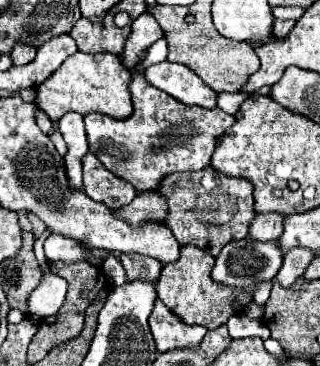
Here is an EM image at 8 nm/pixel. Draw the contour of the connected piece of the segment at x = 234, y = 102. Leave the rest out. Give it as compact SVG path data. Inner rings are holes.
M218 93L218 107L230 115L234 115L240 107L240 103L247 99L250 94L247 93Z

